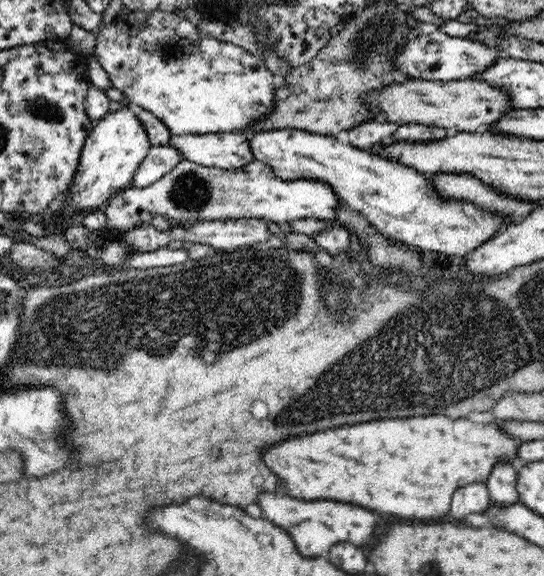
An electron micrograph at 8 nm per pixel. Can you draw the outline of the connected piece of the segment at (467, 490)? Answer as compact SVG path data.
M475 482L458 487L452 497L452 515L456 519L464 519L470 513L482 513L491 503L486 483Z

